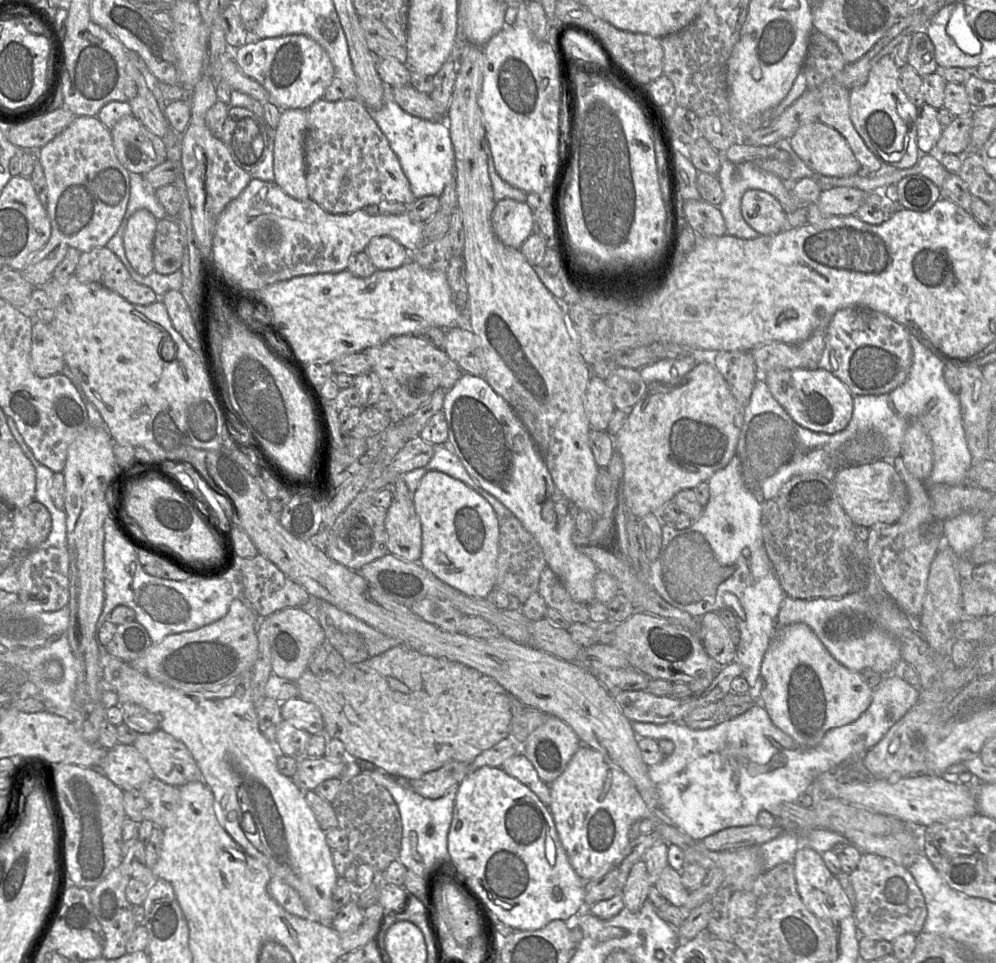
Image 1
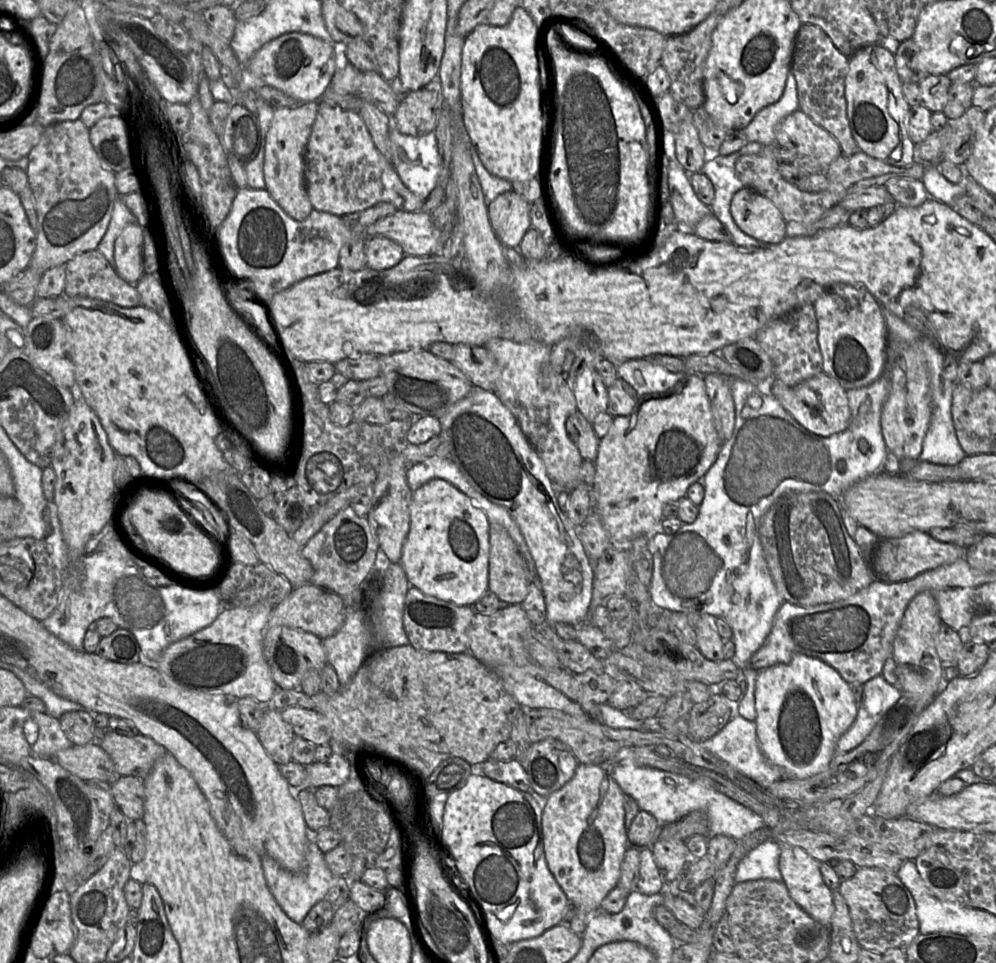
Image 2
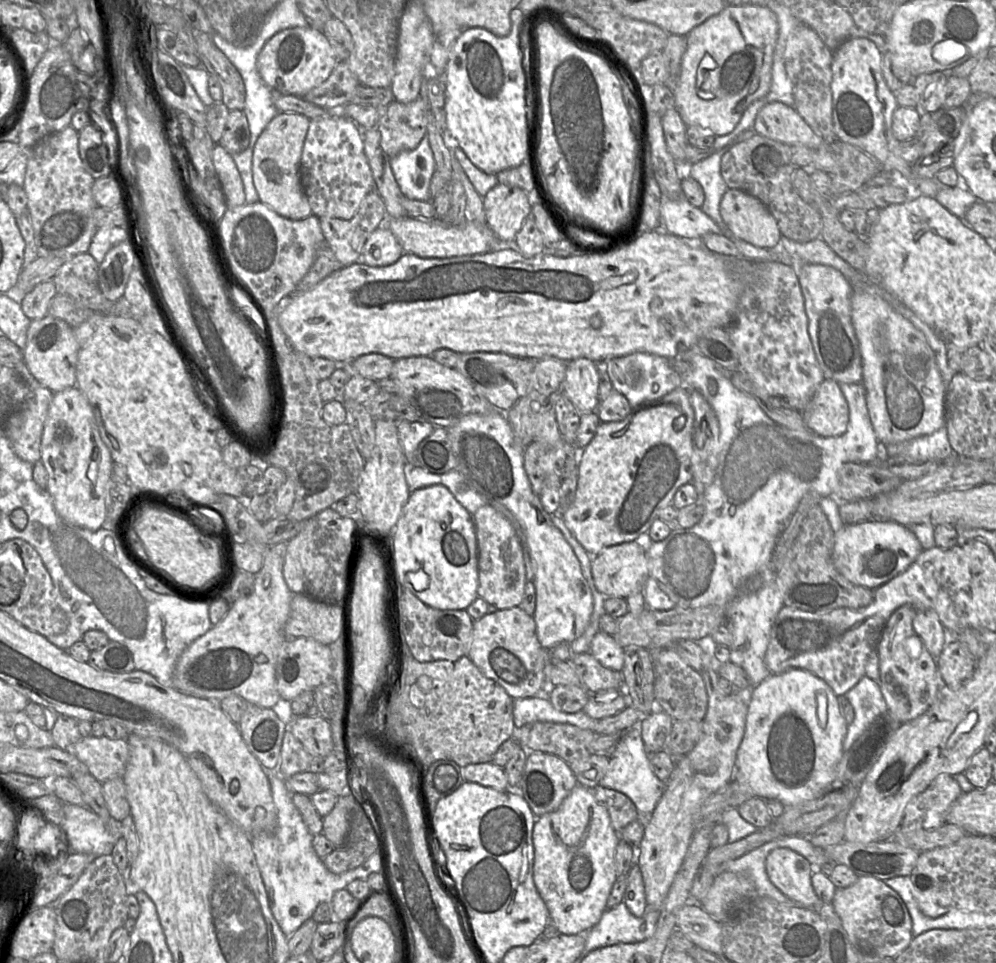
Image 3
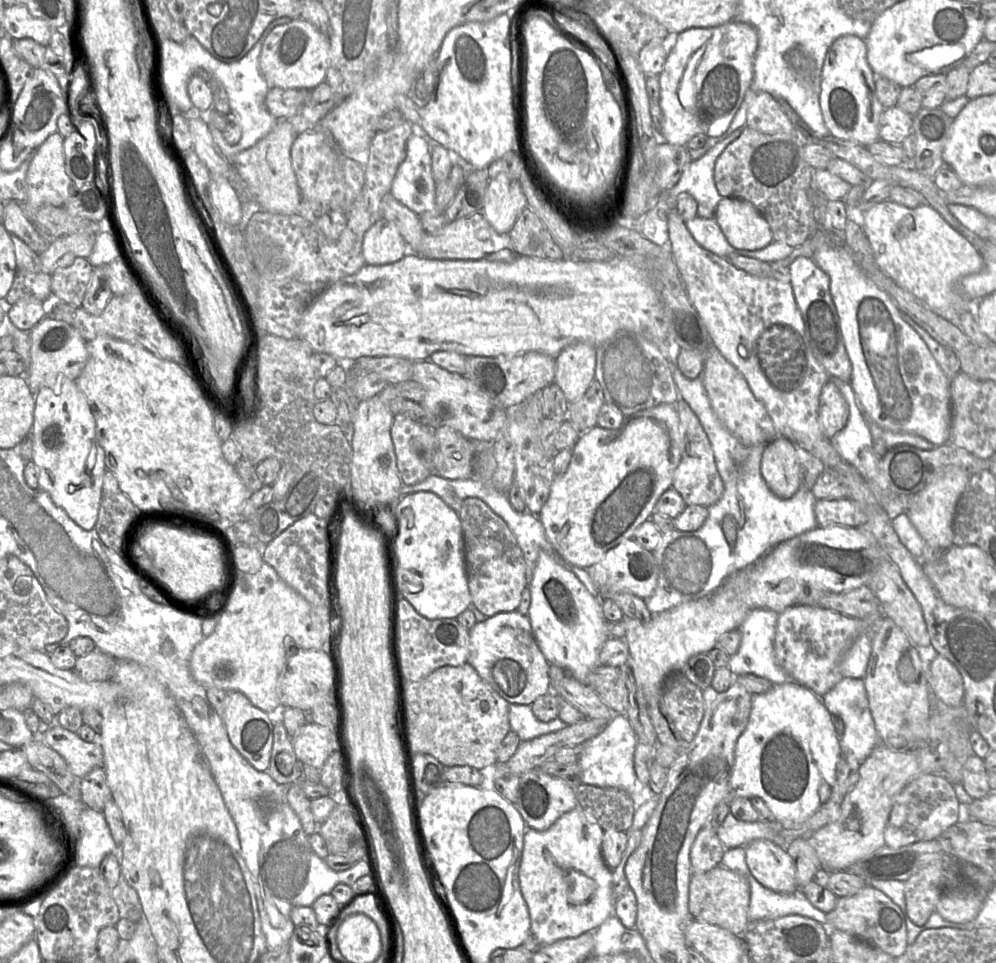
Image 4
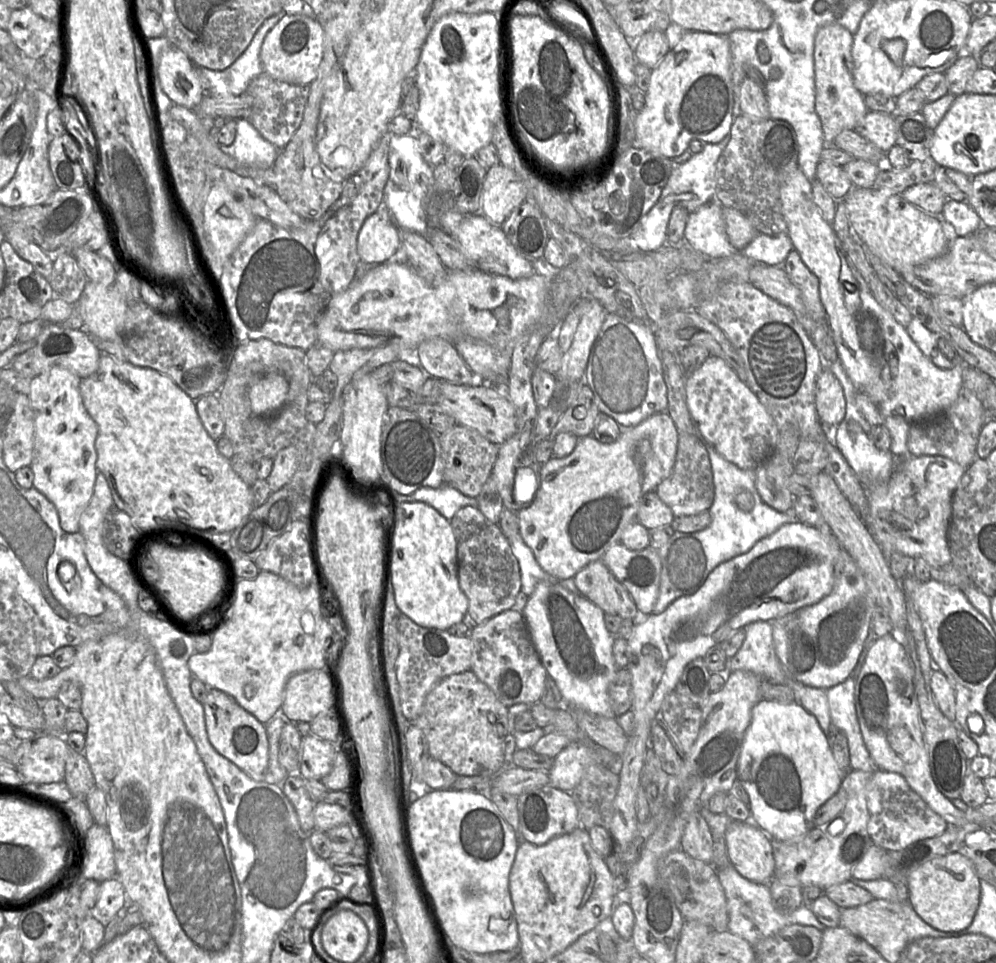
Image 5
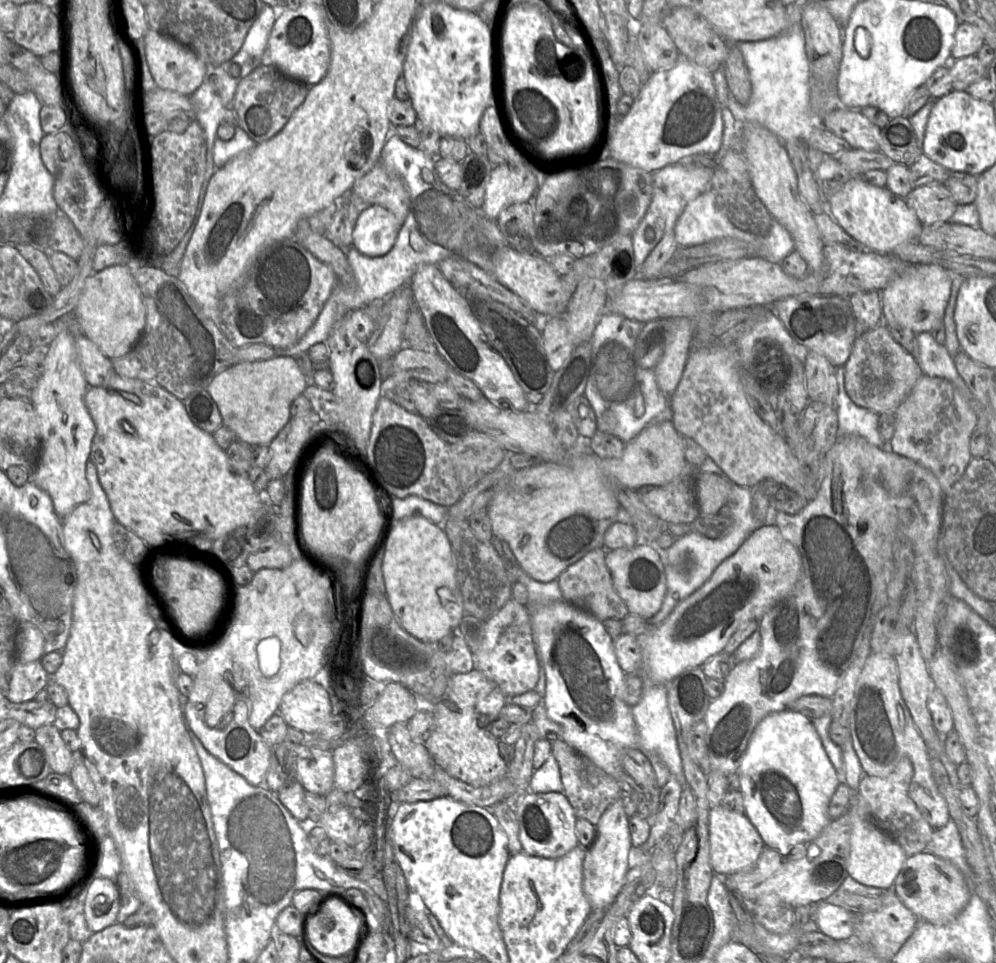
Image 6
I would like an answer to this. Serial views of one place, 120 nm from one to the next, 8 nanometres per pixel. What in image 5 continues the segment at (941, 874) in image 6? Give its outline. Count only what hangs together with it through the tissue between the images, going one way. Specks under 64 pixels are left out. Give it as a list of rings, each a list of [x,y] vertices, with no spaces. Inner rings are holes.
[[[959,852],[928,860],[905,877],[908,902],[918,916],[933,928],[945,932],[967,928],[980,902],[980,877],[974,864]]]

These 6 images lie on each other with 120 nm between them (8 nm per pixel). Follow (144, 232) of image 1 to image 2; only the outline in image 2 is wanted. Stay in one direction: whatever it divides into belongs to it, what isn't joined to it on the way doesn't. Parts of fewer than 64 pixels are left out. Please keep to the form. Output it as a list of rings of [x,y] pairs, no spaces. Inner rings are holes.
[[[137,222],[129,224],[114,245],[114,268],[130,284],[137,284],[144,274],[142,248],[144,229]]]

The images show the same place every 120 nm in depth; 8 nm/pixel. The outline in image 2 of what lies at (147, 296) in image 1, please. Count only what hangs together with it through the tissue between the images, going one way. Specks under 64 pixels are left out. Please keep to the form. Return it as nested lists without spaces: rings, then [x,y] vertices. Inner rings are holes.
[[[98,249],[76,255],[65,265],[65,274],[65,297],[89,297],[125,308],[142,305],[136,286],[123,280]]]

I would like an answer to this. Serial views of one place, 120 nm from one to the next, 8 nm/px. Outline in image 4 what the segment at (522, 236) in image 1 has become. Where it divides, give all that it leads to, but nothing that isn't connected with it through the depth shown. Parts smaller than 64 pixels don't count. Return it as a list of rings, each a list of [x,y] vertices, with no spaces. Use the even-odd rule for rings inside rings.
[[[498,174],[489,180],[481,213],[499,233],[509,233],[527,200],[517,179]]]

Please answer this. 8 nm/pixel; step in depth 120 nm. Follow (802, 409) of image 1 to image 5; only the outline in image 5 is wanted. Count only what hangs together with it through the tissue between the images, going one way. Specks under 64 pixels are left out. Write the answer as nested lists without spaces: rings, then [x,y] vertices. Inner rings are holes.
[[[827,367],[821,370],[816,380],[815,408],[820,421],[828,428],[835,428],[846,413],[843,388]]]

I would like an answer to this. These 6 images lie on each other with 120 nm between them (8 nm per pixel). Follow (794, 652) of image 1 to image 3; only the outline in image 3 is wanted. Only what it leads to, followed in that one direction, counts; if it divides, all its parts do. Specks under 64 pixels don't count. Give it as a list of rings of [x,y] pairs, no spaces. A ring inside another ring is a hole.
[[[789,669],[781,674],[772,673],[767,679],[753,687],[749,692],[749,707],[746,719],[746,730],[743,740],[739,746],[735,762],[735,772],[733,781],[741,785],[747,785],[754,797],[781,802],[787,809],[806,801],[817,799],[831,788],[836,780],[838,765],[842,759],[844,751],[842,749],[844,738],[847,734],[848,724],[840,711],[839,697],[832,688],[821,678],[813,673],[802,669]]]

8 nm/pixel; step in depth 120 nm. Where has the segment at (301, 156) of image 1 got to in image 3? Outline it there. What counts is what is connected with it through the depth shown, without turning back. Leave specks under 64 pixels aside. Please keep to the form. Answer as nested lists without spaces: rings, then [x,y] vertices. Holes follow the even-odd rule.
[[[279,112],[268,123],[253,147],[253,182],[259,201],[290,220],[301,220],[312,214],[300,181],[299,167],[310,119],[292,112]]]

